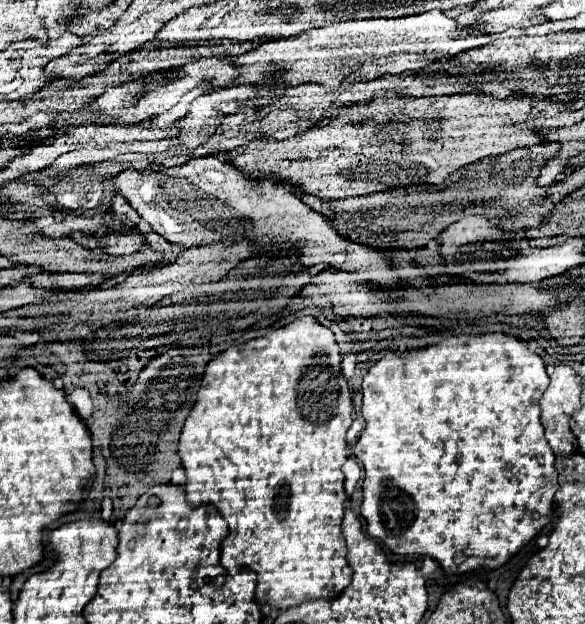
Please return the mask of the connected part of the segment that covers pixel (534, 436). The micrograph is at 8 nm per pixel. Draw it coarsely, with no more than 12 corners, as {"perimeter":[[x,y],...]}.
{"perimeter":[[506,334],[362,380],[366,532],[504,566],[560,490]]}

